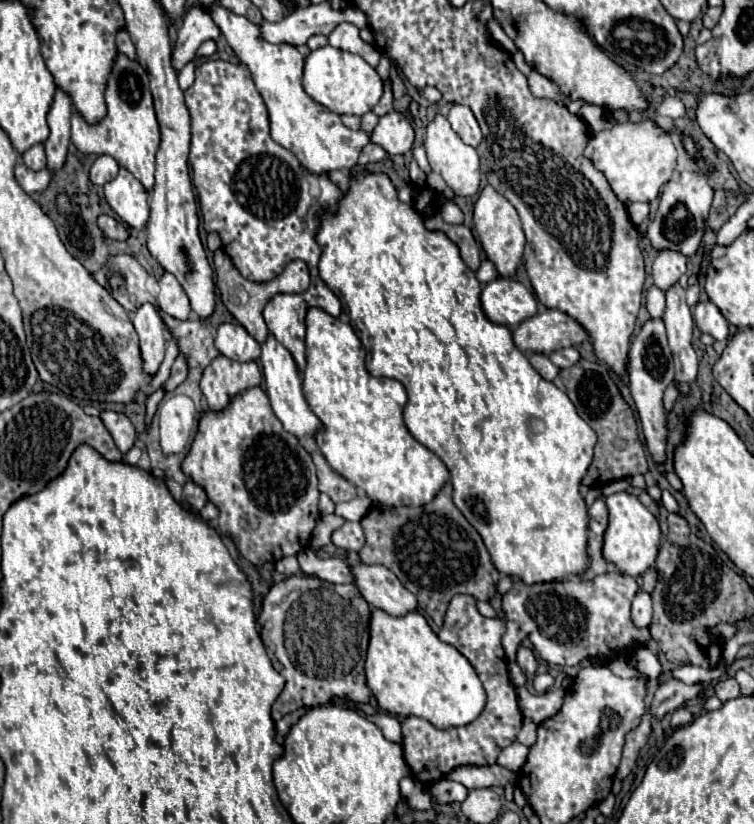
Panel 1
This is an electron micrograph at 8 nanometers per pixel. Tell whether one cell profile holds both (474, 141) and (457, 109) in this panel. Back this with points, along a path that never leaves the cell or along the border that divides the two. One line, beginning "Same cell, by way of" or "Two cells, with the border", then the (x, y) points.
Same cell, by way of (466, 136)

